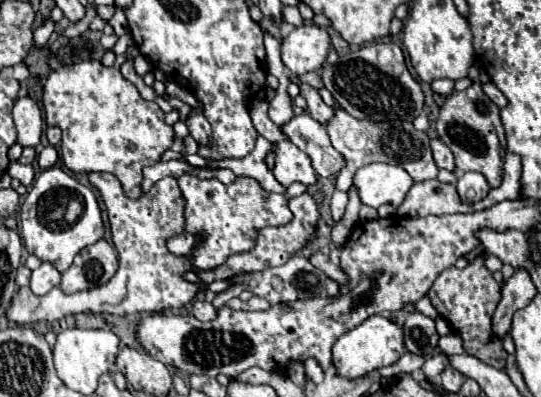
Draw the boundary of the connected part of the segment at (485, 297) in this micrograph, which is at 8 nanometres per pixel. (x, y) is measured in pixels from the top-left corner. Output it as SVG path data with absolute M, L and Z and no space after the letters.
M474 258L464 270L458 268L446 268L432 284L428 298L432 300L432 306L438 310L440 316L444 316L450 324L450 328L462 336L464 350L468 354L474 354L482 362L504 368L506 364L506 352L502 350L500 340L492 340L492 312L496 310L496 304L500 300L500 284L492 278L492 274L484 266L484 258Z

